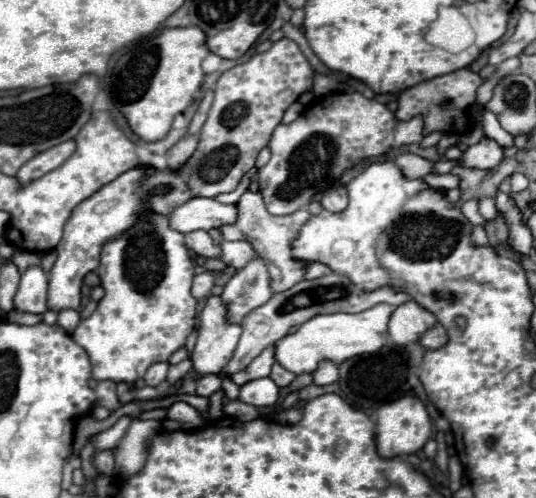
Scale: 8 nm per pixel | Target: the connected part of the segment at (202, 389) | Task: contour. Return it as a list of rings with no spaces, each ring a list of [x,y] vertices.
[[[209,374],[209,376],[203,376],[197,380],[197,394],[199,396],[211,396],[219,388],[221,388],[221,378],[215,374]]]

